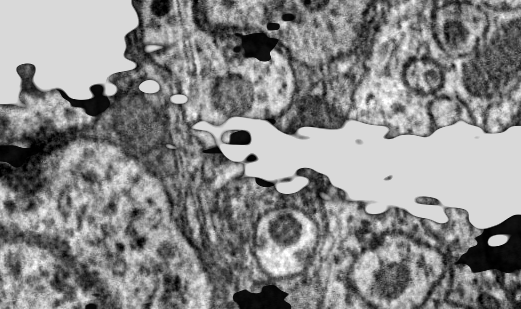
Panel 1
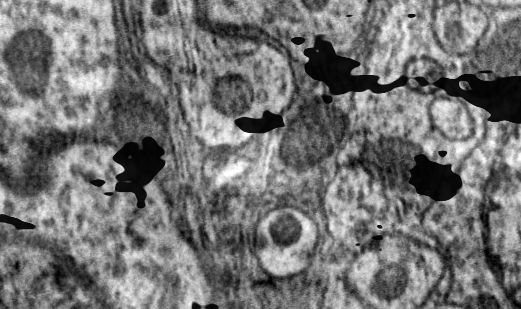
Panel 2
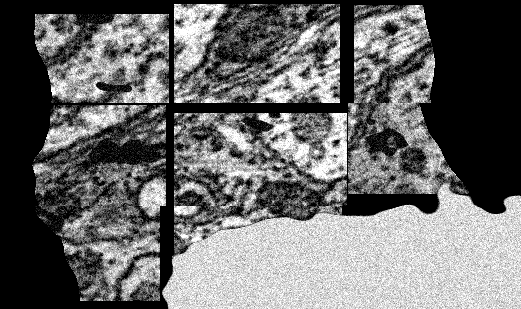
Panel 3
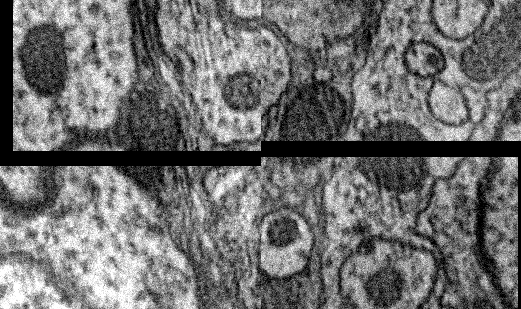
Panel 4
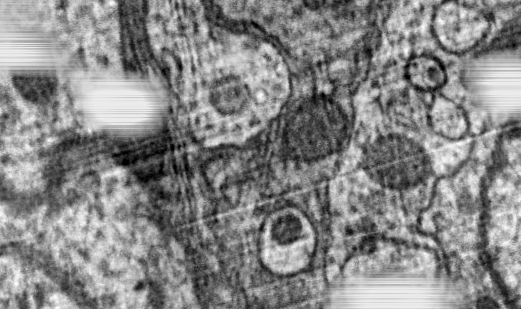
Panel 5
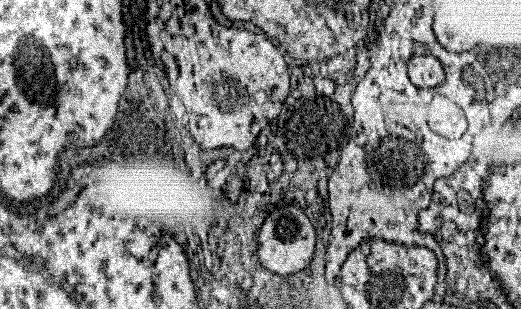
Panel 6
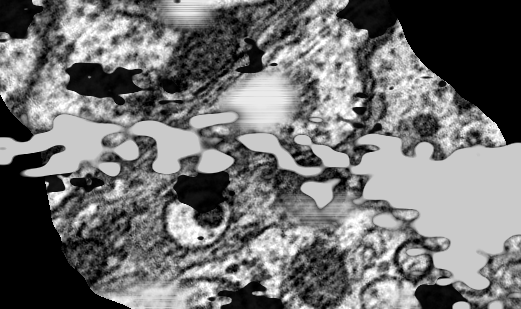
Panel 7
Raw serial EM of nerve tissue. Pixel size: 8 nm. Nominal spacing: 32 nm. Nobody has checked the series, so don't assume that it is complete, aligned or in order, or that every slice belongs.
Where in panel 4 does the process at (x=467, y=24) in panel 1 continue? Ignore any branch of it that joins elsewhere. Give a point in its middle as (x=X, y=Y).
(x=459, y=13)

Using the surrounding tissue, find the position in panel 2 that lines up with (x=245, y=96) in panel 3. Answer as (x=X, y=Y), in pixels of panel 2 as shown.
(x=199, y=149)

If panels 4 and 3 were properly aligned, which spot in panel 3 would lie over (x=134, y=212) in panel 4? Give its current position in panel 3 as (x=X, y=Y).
(x=180, y=45)

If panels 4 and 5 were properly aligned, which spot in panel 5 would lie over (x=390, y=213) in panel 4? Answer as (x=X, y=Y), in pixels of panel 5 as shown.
(x=394, y=211)

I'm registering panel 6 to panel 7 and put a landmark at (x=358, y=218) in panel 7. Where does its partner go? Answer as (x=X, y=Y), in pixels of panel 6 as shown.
(x=363, y=99)

